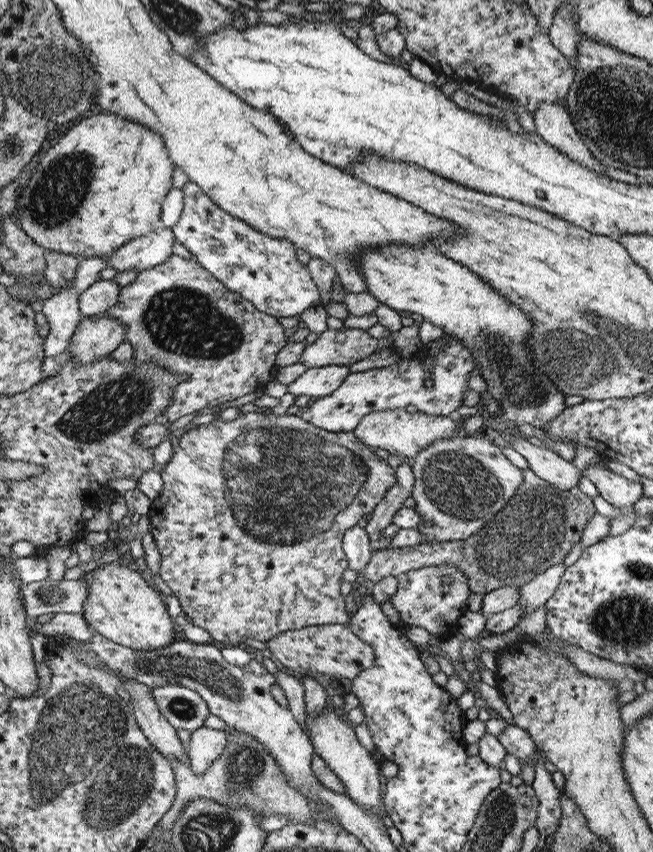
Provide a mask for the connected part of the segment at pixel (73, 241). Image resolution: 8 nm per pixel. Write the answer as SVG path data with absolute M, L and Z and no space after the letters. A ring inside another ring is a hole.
M100 112L98 115L93 114L91 117L82 119L71 129L66 129L59 141L38 157L37 170L30 178L27 187L22 190L20 197L16 198L14 216L17 218L19 227L34 240L34 244L40 244L45 250L52 250L53 253L72 254L78 258L108 257L126 242L154 232L160 225L161 207L168 192L173 190L173 178L176 169L177 166L170 159L163 138L156 131L148 129L148 127L132 121L132 119L120 117L116 113Z

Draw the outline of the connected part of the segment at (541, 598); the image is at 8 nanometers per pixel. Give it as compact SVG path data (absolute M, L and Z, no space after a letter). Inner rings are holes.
M558 563L521 586L518 590L516 604L522 605L522 609L524 609L522 617L532 613L536 607L546 604L546 601L556 592L564 573L564 563Z

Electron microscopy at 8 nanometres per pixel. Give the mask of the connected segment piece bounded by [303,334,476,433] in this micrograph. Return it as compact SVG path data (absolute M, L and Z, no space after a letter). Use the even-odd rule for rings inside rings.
M446 334L443 337L445 343L442 350L433 355L432 387L424 386L426 371L414 360L414 356L402 357L401 362L391 366L350 372L332 394L312 400L305 408L304 418L328 432L341 433L354 430L365 414L386 409L404 409L409 404L416 406L422 413L448 417L463 405L463 396L469 389L468 380L476 362L472 352L456 336Z

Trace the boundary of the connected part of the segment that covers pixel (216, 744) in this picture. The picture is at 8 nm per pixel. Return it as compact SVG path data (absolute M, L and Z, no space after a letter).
M202 726L196 731L192 731L187 749L189 764L197 773L203 773L210 765L226 750L229 736L222 730L212 730Z

